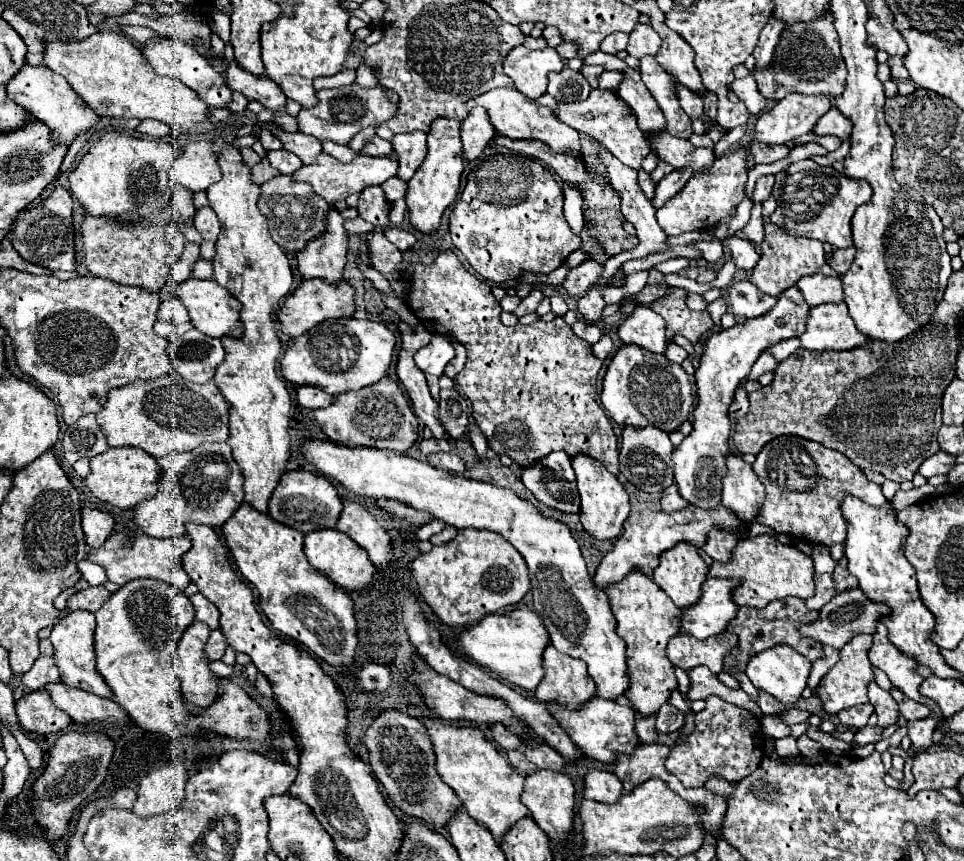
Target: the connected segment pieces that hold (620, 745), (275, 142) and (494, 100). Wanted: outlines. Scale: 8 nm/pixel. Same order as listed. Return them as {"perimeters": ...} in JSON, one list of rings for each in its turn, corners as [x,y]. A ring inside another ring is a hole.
{"perimeters":[[[[600,696],[592,698],[584,708],[570,710],[560,704],[546,704],[546,708],[554,714],[562,730],[572,738],[572,742],[590,758],[602,764],[612,764],[618,754],[634,752],[638,748],[638,738],[634,732],[634,710],[622,706],[612,700],[604,700]]],[[[260,130],[260,134],[258,134],[258,140],[262,142],[262,146],[266,148],[266,150],[280,150],[282,148],[282,142],[270,132],[270,130]]],[[[494,88],[490,92],[484,92],[476,98],[470,98],[466,102],[468,108],[474,108],[474,106],[480,106],[486,110],[486,114],[490,116],[490,122],[494,124],[494,130],[496,134],[502,134],[502,136],[508,136],[512,140],[542,140],[544,144],[548,144],[554,152],[576,152],[576,154],[582,154],[580,152],[580,140],[578,140],[578,132],[566,124],[562,124],[554,112],[546,106],[540,106],[536,104],[534,100],[530,100],[528,96],[524,96],[522,92],[518,92],[516,88]]]]}

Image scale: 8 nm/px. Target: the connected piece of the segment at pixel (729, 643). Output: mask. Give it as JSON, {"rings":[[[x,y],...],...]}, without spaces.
{"rings":[[[722,632],[706,640],[694,640],[686,634],[676,634],[668,644],[668,658],[674,666],[682,670],[692,670],[696,666],[708,666],[714,674],[722,672],[722,660],[728,650],[738,644],[738,636]]]}

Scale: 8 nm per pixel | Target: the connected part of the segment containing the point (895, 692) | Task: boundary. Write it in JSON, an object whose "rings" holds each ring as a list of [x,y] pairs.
{"rings":[[[892,688],[892,698],[898,702],[900,706],[900,714],[906,718],[906,720],[922,720],[922,718],[928,718],[930,716],[930,710],[924,706],[924,704],[918,704],[906,696],[902,696],[902,692],[898,688]]]}

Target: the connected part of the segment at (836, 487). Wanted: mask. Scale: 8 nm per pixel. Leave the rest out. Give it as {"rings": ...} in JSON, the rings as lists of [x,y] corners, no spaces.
{"rings":[[[780,436],[768,442],[756,456],[752,468],[766,488],[766,500],[758,508],[756,522],[814,544],[832,546],[846,540],[846,524],[840,512],[844,496],[858,496],[872,506],[886,502],[880,486],[868,482],[862,470],[846,460],[846,456],[798,436]]]}

